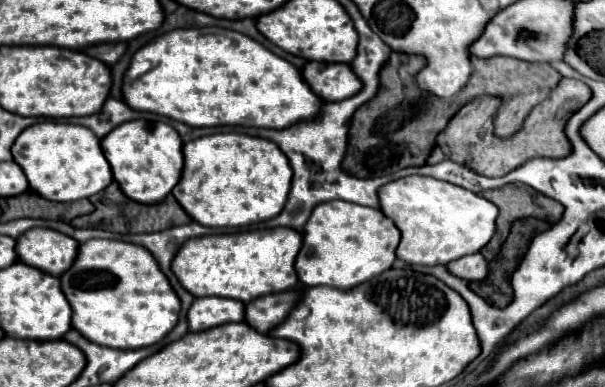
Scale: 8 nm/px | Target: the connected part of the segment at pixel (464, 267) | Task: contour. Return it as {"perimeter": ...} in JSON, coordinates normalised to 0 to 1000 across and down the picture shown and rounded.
{"perimeter":[[[777,656],[777,661],[757,667],[757,672],[744,677],[744,682],[737,682],[737,693],[750,713],[757,713],[764,724],[774,724],[774,729],[800,724],[803,708],[807,708],[807,682],[797,667],[797,656]]]}

